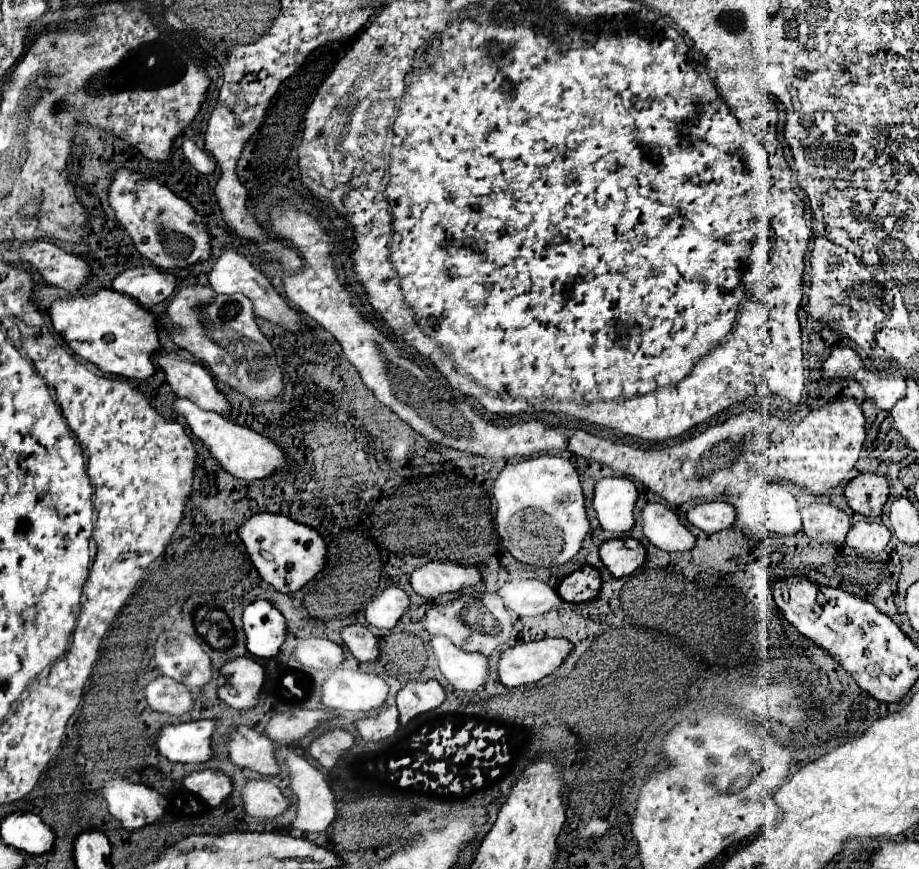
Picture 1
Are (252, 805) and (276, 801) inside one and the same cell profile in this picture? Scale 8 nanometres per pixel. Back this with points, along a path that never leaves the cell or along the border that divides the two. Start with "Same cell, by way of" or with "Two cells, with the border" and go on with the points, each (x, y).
Same cell, by way of (265, 803)

